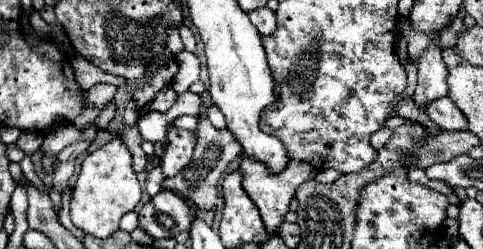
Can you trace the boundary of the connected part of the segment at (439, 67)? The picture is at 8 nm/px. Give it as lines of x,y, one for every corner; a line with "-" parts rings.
431,32
429,38
431,38
431,46
419,60
419,70
417,70
419,82
417,82
417,88
413,94
413,102
421,112
425,112
425,106
429,102
447,96
447,90
449,90
447,82
445,82
445,78
447,78
445,62
441,58
441,50
437,46
439,38
435,32

